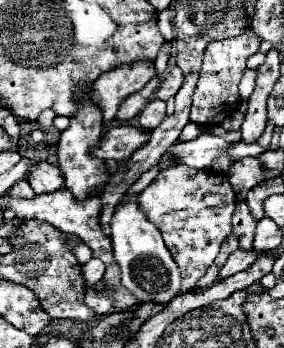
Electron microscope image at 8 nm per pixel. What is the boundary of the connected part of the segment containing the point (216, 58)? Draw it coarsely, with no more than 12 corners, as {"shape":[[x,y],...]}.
{"shape":[[253,32],[203,54],[191,122],[219,124],[237,104]]}

